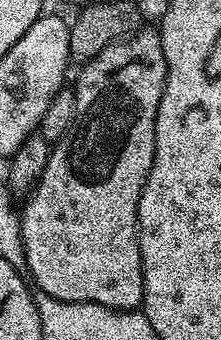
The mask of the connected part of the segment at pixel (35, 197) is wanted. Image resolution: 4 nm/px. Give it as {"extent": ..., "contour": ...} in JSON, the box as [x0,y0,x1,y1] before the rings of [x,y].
{"extent":[20,27,167,311],"contour":[[[146,27],[138,28],[136,31],[130,33],[128,37],[122,37],[121,40],[116,41],[114,45],[109,45],[103,51],[99,51],[99,55],[95,55],[95,59],[84,62],[84,64],[80,66],[81,74],[78,75],[77,85],[75,84],[75,88],[73,89],[73,94],[75,95],[75,119],[71,123],[69,130],[65,132],[65,136],[60,138],[60,140],[52,146],[49,158],[47,159],[47,167],[43,171],[41,178],[37,180],[36,185],[32,186],[31,192],[28,194],[28,197],[30,196],[29,202],[26,203],[25,209],[22,208],[20,210],[21,242],[25,248],[25,269],[27,270],[28,276],[31,278],[32,284],[36,286],[40,292],[51,295],[60,301],[86,301],[87,303],[99,303],[108,309],[128,309],[133,311],[136,310],[145,300],[145,296],[143,295],[143,267],[141,266],[141,252],[139,251],[139,243],[137,242],[137,212],[139,211],[139,195],[143,191],[145,180],[151,171],[151,163],[155,159],[155,119],[157,118],[157,112],[159,111],[159,103],[163,99],[165,76],[167,75],[167,63],[165,62],[165,56],[163,55],[161,34],[156,28],[145,28]]]}

